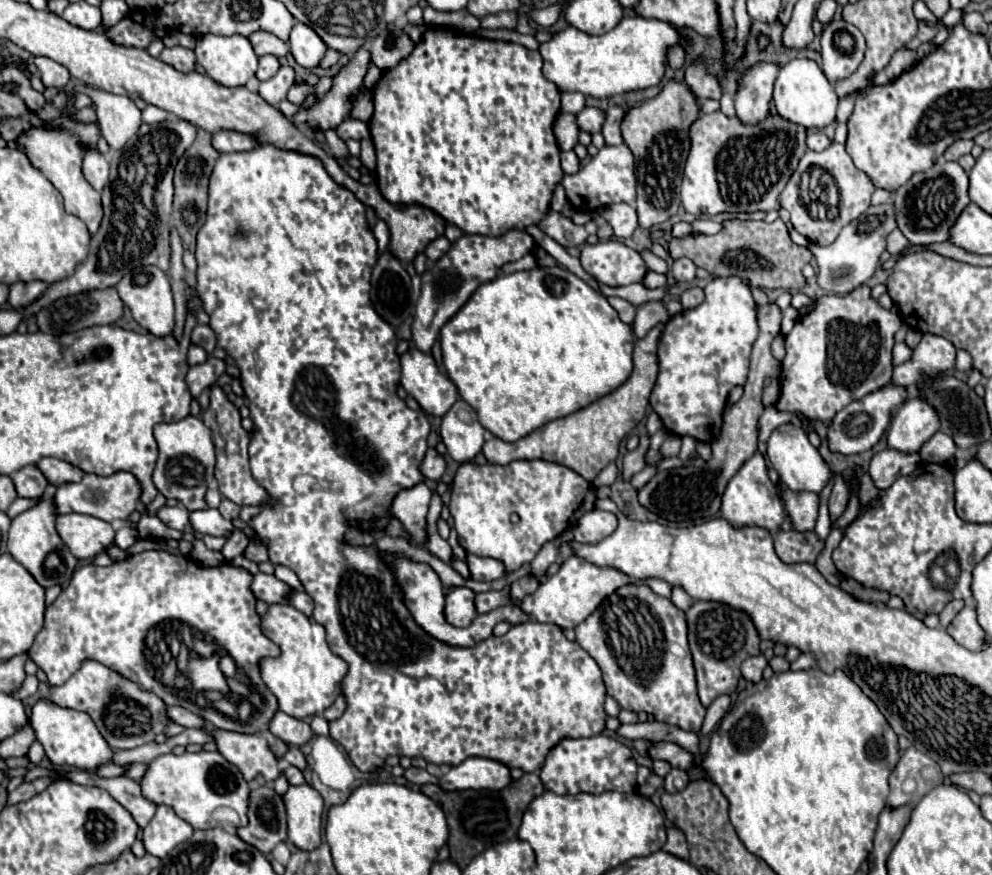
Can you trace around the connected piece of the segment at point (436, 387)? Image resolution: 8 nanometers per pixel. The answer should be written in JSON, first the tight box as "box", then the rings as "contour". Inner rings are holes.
{"box":[400,346,458,416],"contour":[[[410,346],[408,352],[400,356],[402,376],[400,384],[404,390],[420,404],[426,414],[444,416],[458,398],[458,388],[450,378],[446,378],[430,354],[420,352]]]}

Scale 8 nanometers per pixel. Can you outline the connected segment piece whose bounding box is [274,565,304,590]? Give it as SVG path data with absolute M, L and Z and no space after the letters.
M274 565L274 568L275 576L278 576L280 580L284 580L288 586L292 586L292 588L296 588L296 590L304 590L302 584L300 584L300 580L298 580L298 576L296 576L290 568L284 568L282 565Z

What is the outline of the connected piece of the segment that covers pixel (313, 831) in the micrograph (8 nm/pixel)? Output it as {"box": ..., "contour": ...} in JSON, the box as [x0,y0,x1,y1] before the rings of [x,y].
{"box":[284,784,322,850],"contour":[[[308,784],[290,786],[284,794],[288,814],[288,840],[300,850],[314,850],[320,846],[322,834],[322,796]]]}

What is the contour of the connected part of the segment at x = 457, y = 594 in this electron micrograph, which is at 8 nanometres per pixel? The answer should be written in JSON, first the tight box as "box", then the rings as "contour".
{"box":[446,586,476,626],"contour":[[[456,586],[452,592],[446,594],[446,618],[454,626],[468,626],[476,616],[474,606],[474,592],[466,586]]]}

